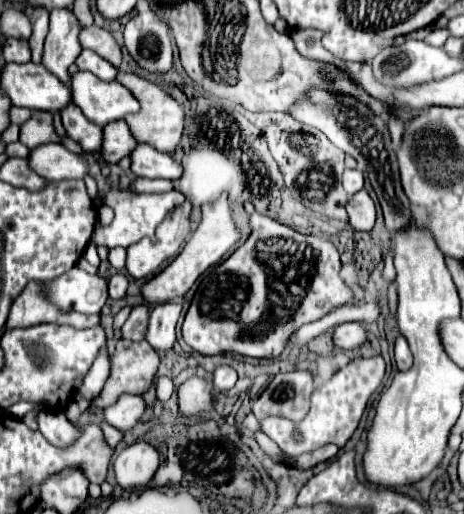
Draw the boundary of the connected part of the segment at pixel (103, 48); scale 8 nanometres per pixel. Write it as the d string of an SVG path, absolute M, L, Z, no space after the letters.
M97 26L81 28L79 40L81 40L81 46L83 46L83 48L93 50L95 54L99 54L99 56L105 58L107 62L111 62L115 68L119 68L119 66L123 64L121 48L119 48L119 44L115 42L115 38L113 38L111 32L103 30L103 28L97 28Z

